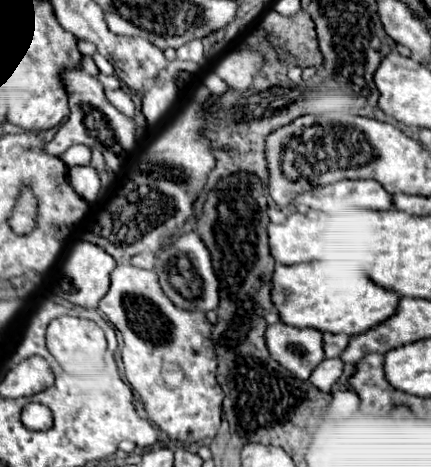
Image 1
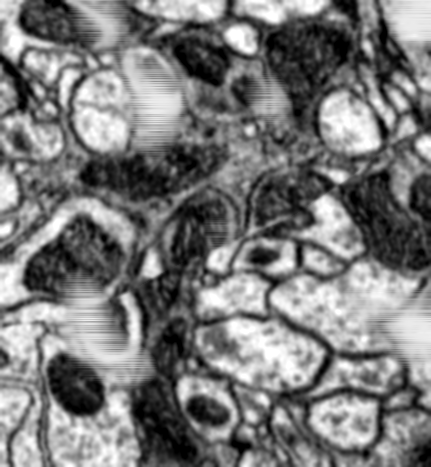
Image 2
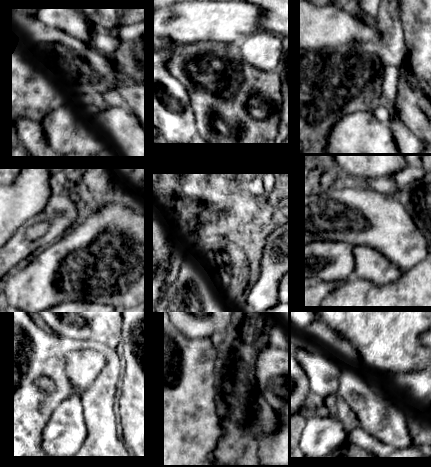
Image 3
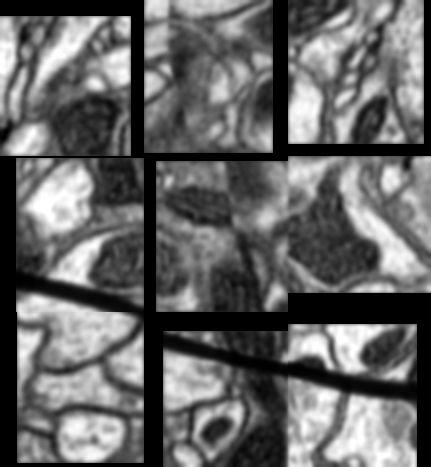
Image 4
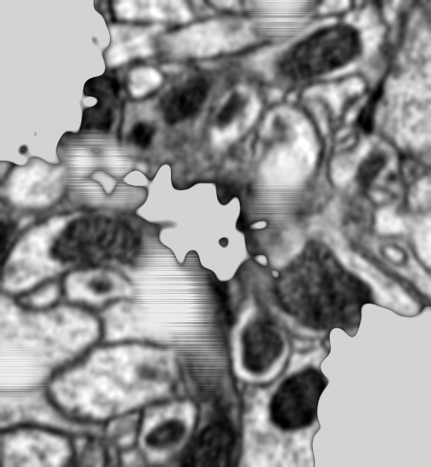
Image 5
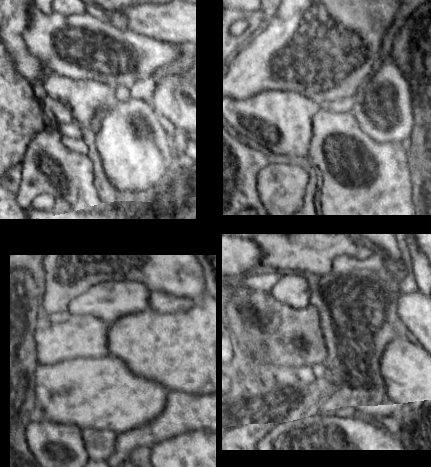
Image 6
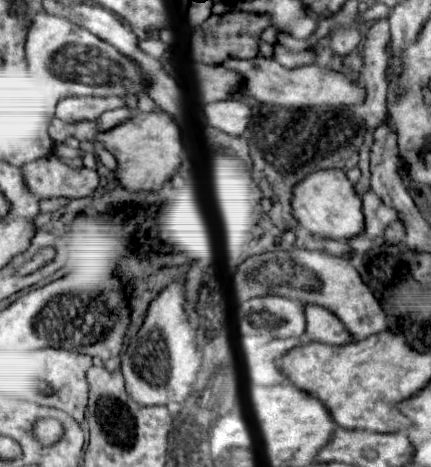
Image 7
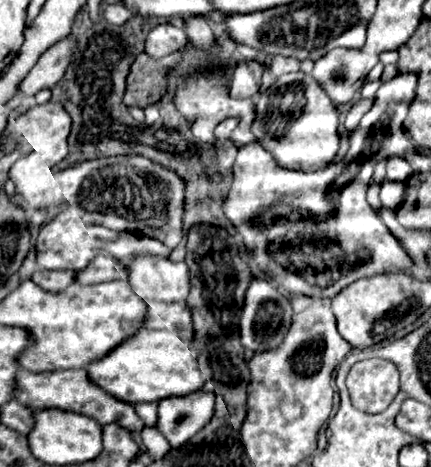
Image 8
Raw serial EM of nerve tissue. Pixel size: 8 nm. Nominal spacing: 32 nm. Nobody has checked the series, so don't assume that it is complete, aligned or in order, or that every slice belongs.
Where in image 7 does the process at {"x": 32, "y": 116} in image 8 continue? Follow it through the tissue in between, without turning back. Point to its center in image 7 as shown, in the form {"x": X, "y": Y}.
{"x": 324, "y": 201}

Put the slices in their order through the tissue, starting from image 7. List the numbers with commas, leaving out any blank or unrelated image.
7, 3, 2, 5, 6, 4, 1, 8

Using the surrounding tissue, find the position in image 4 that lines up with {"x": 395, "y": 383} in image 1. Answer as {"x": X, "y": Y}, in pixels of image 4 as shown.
{"x": 120, "y": 450}

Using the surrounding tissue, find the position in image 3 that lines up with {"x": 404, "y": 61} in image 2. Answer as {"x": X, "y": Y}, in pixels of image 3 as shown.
{"x": 426, "y": 88}

